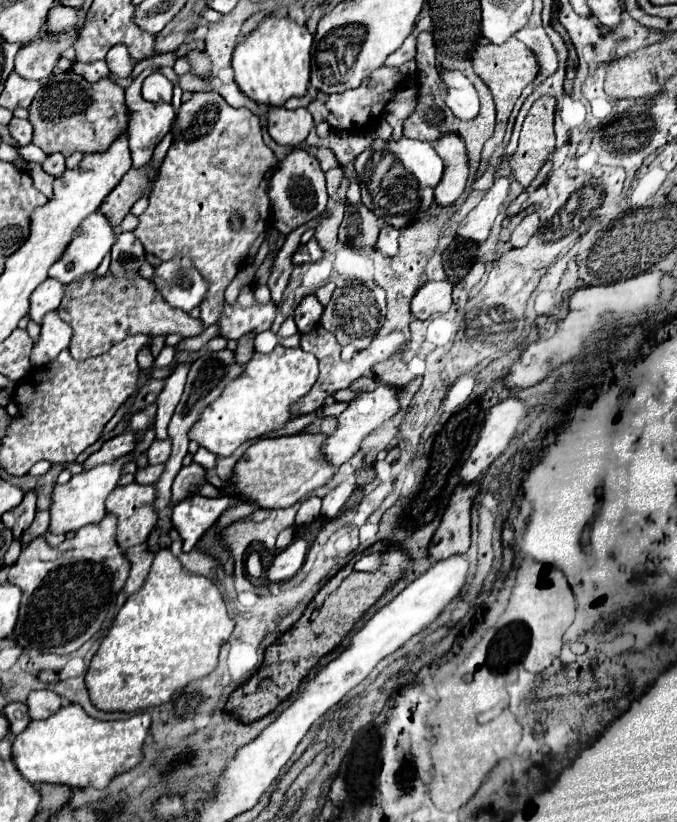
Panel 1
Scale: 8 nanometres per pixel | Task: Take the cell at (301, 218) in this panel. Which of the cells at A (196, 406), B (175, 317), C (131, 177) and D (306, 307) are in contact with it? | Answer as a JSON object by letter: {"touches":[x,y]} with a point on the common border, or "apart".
{"A":"apart","B":"apart","C":"apart","D":"apart"}

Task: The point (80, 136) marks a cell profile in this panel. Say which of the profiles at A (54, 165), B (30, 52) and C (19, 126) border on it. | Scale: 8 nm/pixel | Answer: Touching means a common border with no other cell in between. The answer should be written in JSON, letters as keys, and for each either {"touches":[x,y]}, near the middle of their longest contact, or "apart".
{"A":{"touches":[57,152]},"B":{"touches":[50,76]},"C":{"touches":[32,129]}}

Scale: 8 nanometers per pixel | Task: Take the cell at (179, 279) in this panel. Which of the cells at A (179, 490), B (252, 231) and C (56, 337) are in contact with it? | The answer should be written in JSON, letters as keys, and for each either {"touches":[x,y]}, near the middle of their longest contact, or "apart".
{"A":"apart","B":{"touches":[198,271]},"C":"apart"}

